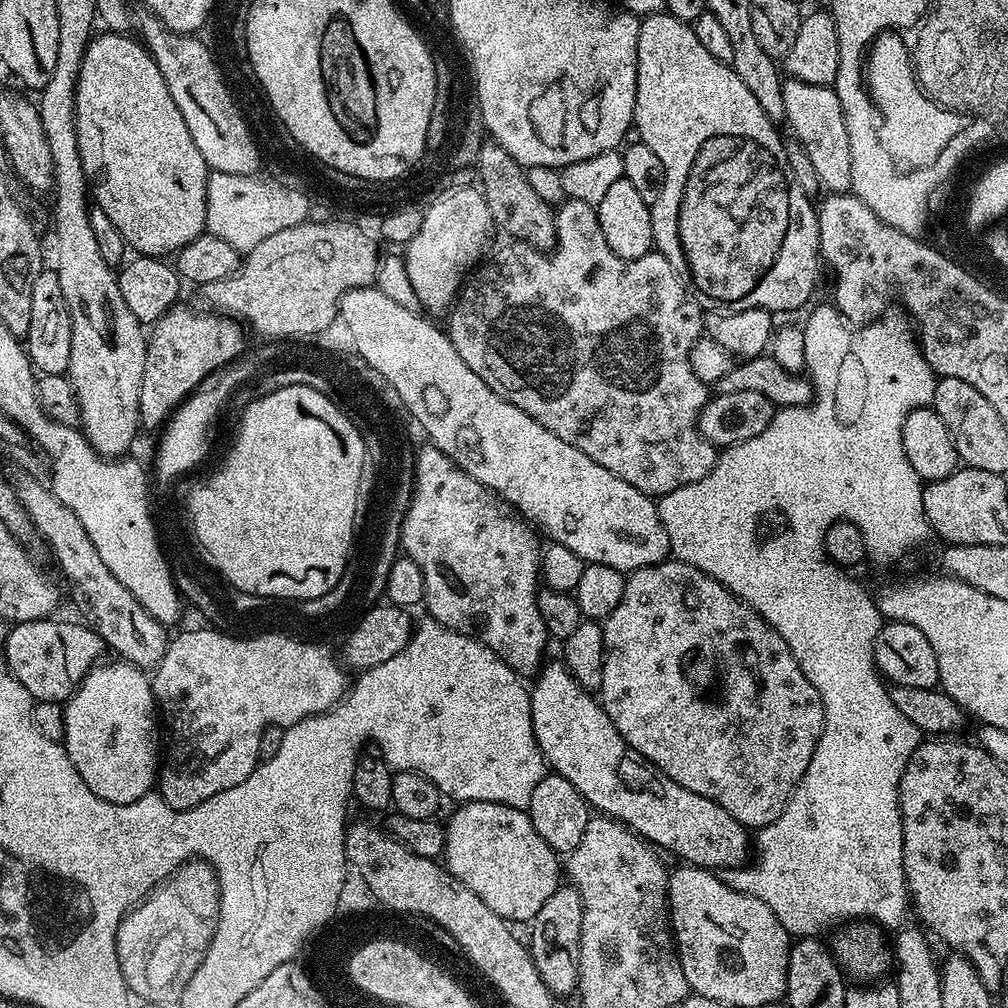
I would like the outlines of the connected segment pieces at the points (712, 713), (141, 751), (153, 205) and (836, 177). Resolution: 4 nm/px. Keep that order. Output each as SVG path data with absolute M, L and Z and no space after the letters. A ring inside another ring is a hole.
M675 558L627 573L622 602L614 606L614 610L602 622L602 627L604 665L598 699L624 741L634 750L638 750L638 754L642 754L642 758L650 761L662 775L678 782L678 786L686 786L686 790L694 790L694 794L702 794L702 798L710 798L710 802L718 802L718 806L722 806L722 810L726 810L730 818L734 818L745 828L759 830L774 823L778 814L782 814L786 802L790 802L802 774L806 774L806 766L810 766L810 758L814 758L818 738L824 729L822 698L818 690L810 686L806 674L802 674L794 654L790 654L790 646L786 646L784 639L774 629L769 628L750 605L744 604L730 590L726 590L726 586L702 574L702 570Z
M123 662L104 663L97 663L84 675L84 680L64 704L62 743L70 762L74 762L74 770L82 774L82 782L86 782L98 798L129 804L153 791L158 780L162 763L158 709L152 681L145 669Z
M107 30L101 31L101 33L101 36L100 33L93 35L88 42L88 49L85 50L82 58L76 87L76 133L78 134L78 150L82 158L82 170L88 178L90 196L95 207L101 208L106 214L106 218L110 218L110 222L114 222L118 234L122 234L125 245L131 251L133 248L133 253L142 256L168 258L179 252L182 246L186 246L194 238L205 235L207 182L210 169L202 158L202 154L198 154L198 146L194 146L194 138L190 138L190 130L186 130L186 122L182 118L174 98L170 98L170 90L166 86L158 66L148 53L148 49L139 39L133 38L131 35Z
M788 78L782 83L782 102L786 102L787 127L792 127L793 134L800 139L813 174L828 187L829 193L851 193L850 134L846 134L846 118L835 87L814 86L810 82Z

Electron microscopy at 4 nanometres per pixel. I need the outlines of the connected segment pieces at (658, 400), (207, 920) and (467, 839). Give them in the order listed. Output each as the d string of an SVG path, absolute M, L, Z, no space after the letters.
M565 199L564 203L555 209L555 213L556 246L551 251L531 248L528 244L519 242L508 242L505 248L491 253L492 260L491 256L485 259L471 273L447 317L449 320L448 324L446 323L446 331L450 342L454 342L454 350L462 354L462 362L466 362L466 366L470 366L470 370L474 370L474 374L478 374L478 378L482 378L482 382L486 382L486 386L494 390L494 394L506 398L506 402L530 414L530 418L546 426L550 434L558 434L562 442L570 442L574 450L582 450L586 458L594 458L598 466L606 466L606 470L622 478L622 482L630 482L634 490L642 490L650 497L659 498L678 490L678 486L686 486L690 482L698 482L698 478L706 478L706 474L710 474L716 464L718 449L709 440L701 438L696 423L701 410L710 399L710 388L698 378L694 378L694 370L690 370L688 357L694 342L699 340L704 332L704 312L662 253L653 250L642 258L618 258L618 254L610 250L606 238L602 238L602 226L598 222L593 205Z
M190 860L185 864L180 865L175 872L171 874L167 879L161 881L148 893L147 896L136 905L135 908L129 909L127 915L124 916L122 922L119 924L118 934L115 936L115 941L120 944L120 958L122 958L120 966L126 978L128 991L133 997L136 997L139 1001L151 1002L151 1003L177 1003L176 1000L180 1000L183 997L185 987L189 984L190 978L193 977L195 970L197 970L200 964L198 960L204 960L205 952L209 948L209 944L212 941L213 934L216 932L217 918L220 912L220 884L217 882L216 872L209 866L204 860Z
M464 802L457 808L460 809L444 824L442 860L449 874L474 890L474 894L478 894L478 898L482 898L482 902L486 902L486 906L490 906L490 910L504 920L532 921L538 910L542 910L546 898L550 898L550 894L554 894L554 890L562 883L562 864L556 861L559 860L558 854L544 841L542 834L534 830L534 822L530 822L523 808L512 808L498 802Z

